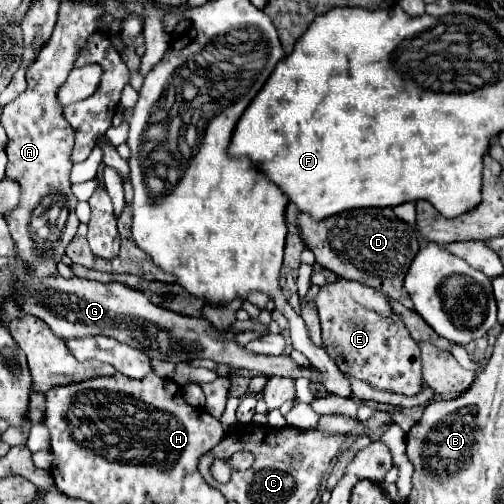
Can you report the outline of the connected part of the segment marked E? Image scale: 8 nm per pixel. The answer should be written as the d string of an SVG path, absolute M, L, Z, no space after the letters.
M338 278L336 284L322 286L316 296L322 324L322 346L342 372L366 380L380 390L406 396L418 394L422 386L420 350L402 320L392 312L382 292L354 280Z

